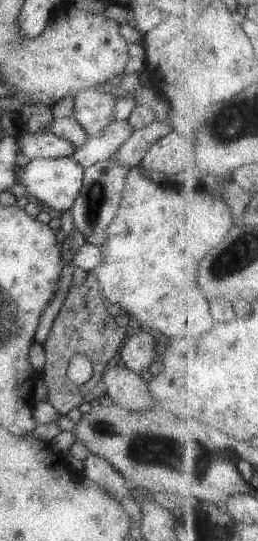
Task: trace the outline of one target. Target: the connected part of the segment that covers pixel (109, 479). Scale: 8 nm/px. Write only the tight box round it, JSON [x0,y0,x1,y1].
[83,454,141,525]

